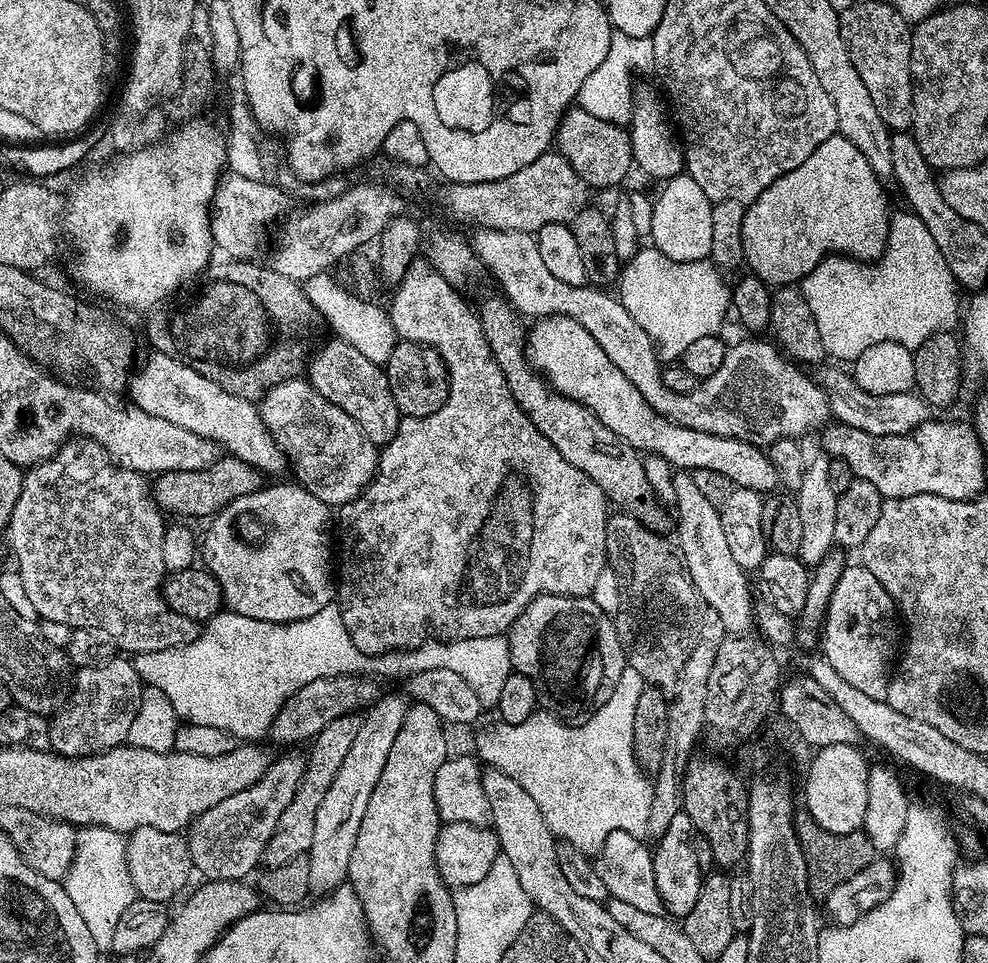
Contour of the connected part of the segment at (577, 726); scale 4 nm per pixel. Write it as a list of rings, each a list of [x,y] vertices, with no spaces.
[[[625,666],[622,670],[622,678],[618,678],[618,686],[614,686],[614,694],[610,694],[610,698],[606,698],[604,705],[591,713],[583,722],[565,722],[559,716],[553,716],[550,712],[537,710],[533,712],[530,718],[526,718],[526,722],[518,722],[517,724],[496,722],[493,728],[484,728],[476,736],[475,755],[487,767],[497,768],[502,770],[504,774],[510,774],[510,778],[514,778],[514,782],[518,782],[518,786],[522,786],[522,790],[526,790],[526,794],[530,794],[530,798],[534,798],[534,802],[538,802],[538,810],[542,810],[542,818],[546,818],[546,826],[550,826],[552,835],[556,837],[557,841],[574,846],[589,858],[599,856],[606,838],[610,834],[614,834],[614,830],[626,830],[626,834],[634,834],[639,837],[643,837],[646,833],[645,817],[648,814],[648,793],[651,792],[654,784],[649,777],[640,773],[640,767],[636,764],[634,750],[632,749],[632,743],[634,742],[634,709],[638,707],[638,698],[641,695],[641,677],[637,670]]]

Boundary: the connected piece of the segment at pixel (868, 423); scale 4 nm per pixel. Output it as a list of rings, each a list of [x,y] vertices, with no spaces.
[[[832,366],[836,368],[824,368],[821,367],[819,371],[820,373],[814,376],[814,379],[817,384],[819,384],[820,389],[828,395],[828,411],[831,413],[833,417],[839,423],[845,424],[846,426],[855,426],[858,430],[866,430],[866,434],[878,434],[879,436],[901,436],[902,434],[906,434],[907,432],[913,432],[915,428],[917,428],[920,424],[925,424],[928,419],[930,419],[930,405],[927,400],[924,399],[923,396],[917,394],[915,391],[911,392],[903,392],[902,394],[870,394],[866,390],[862,390],[862,386],[858,386],[858,382],[851,376],[847,371],[844,372],[842,369],[843,367],[840,366]]]

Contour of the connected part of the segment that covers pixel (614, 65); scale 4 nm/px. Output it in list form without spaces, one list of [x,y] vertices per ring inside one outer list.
[[[616,32],[610,42],[610,50],[606,50],[606,58],[602,58],[602,66],[582,82],[582,90],[578,97],[578,107],[586,110],[586,114],[594,114],[594,118],[602,118],[611,124],[627,125],[632,118],[634,88],[632,92],[632,75],[636,68],[648,68],[652,63],[652,42],[649,37],[630,38],[626,34]]]

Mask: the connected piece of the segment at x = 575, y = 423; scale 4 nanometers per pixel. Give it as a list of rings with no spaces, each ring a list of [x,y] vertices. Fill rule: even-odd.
[[[503,295],[488,296],[478,304],[478,315],[482,334],[486,334],[486,342],[495,356],[502,374],[506,378],[506,386],[518,402],[518,406],[534,422],[534,426],[552,443],[554,450],[570,462],[582,474],[586,474],[604,492],[617,509],[627,515],[634,516],[653,530],[664,530],[669,527],[670,516],[660,509],[656,496],[652,493],[652,484],[648,481],[648,472],[636,449],[631,448],[614,430],[602,426],[598,418],[586,406],[566,398],[560,392],[555,392],[548,381],[533,368],[528,361],[526,351],[526,328],[515,308],[508,303]]]

